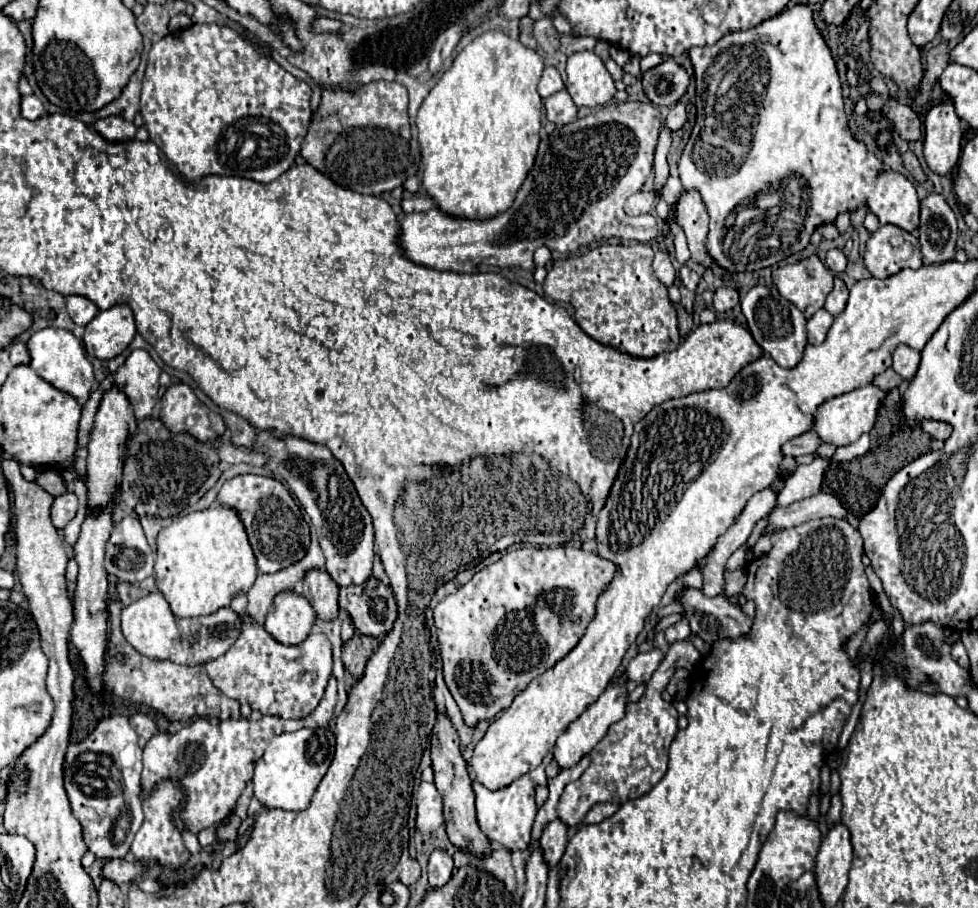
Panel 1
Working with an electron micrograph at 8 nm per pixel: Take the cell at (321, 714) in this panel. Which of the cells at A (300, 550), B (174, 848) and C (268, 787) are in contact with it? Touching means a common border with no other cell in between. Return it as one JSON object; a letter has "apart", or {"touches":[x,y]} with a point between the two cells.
{"A":"apart","B":{"touches":[173,781]},"C":{"touches":[281,734]}}

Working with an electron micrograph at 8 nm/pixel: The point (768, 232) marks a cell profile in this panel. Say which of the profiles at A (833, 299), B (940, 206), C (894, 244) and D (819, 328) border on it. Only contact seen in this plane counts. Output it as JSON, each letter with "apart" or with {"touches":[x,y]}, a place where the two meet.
{"A":"apart","B":{"touches":[919,214]},"C":{"touches":[896,226]},"D":"apart"}

